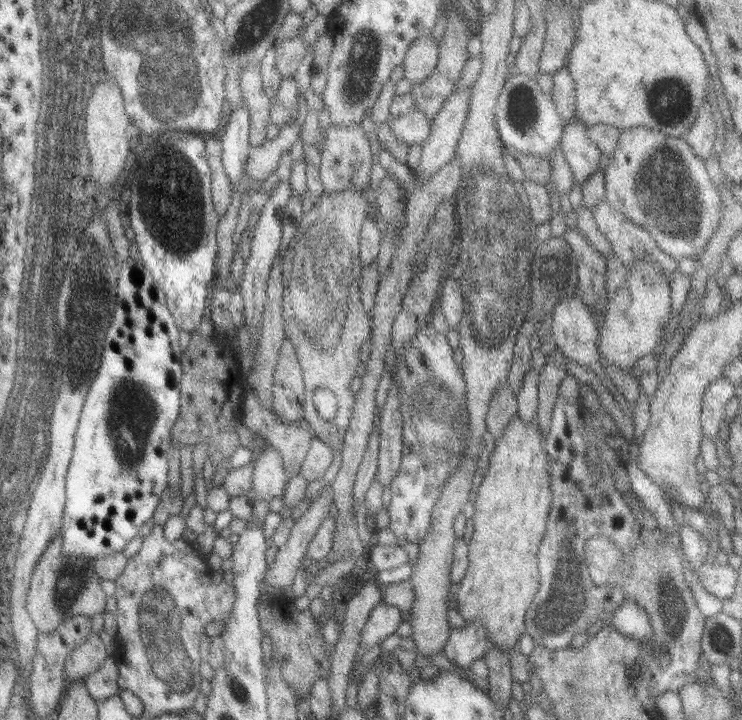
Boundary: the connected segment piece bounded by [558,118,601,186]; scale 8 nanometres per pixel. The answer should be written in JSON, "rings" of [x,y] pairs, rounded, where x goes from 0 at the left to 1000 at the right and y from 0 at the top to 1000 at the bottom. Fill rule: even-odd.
{"rings":[[[778,164],[760,171],[753,213],[760,215],[770,238],[772,258],[784,257],[799,239],[807,235],[809,208],[788,188],[790,175]]]}

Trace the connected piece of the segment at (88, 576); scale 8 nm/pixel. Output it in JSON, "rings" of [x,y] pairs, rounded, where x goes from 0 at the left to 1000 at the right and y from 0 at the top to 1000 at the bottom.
{"rings":[[[81,742],[70,747],[61,758],[61,765],[53,771],[34,821],[34,847],[55,882],[69,879],[96,854],[120,857],[137,851],[142,843],[143,826],[136,821],[135,804],[124,792],[120,778],[82,771]]]}

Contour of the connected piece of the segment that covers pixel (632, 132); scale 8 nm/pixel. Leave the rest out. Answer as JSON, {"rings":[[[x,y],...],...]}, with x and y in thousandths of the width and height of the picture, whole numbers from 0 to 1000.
{"rings":[[[853,176],[842,179],[834,183],[834,189],[832,189],[832,200],[829,200],[829,206],[826,206],[823,213],[819,215],[819,221],[821,225],[818,232],[811,238],[811,240],[815,276],[818,282],[823,285],[823,290],[838,297],[848,308],[863,314],[867,319],[871,319],[875,324],[875,328],[880,332],[880,336],[883,336],[884,344],[889,350],[894,350],[899,357],[915,361],[918,358],[941,358],[945,356],[956,331],[958,331],[958,326],[970,310],[970,290],[973,281],[970,279],[970,272],[964,257],[960,256],[953,244],[949,224],[939,219],[939,217],[933,213],[929,203],[923,200],[922,193],[919,190],[900,190],[892,183],[873,178]]]}

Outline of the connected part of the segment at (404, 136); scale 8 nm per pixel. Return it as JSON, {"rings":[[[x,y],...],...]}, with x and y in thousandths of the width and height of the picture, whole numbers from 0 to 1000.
{"rings":[[[551,151],[546,157],[528,163],[522,175],[527,176],[535,197],[543,197],[549,204],[557,200],[570,200],[580,181],[580,165],[565,153]]]}

